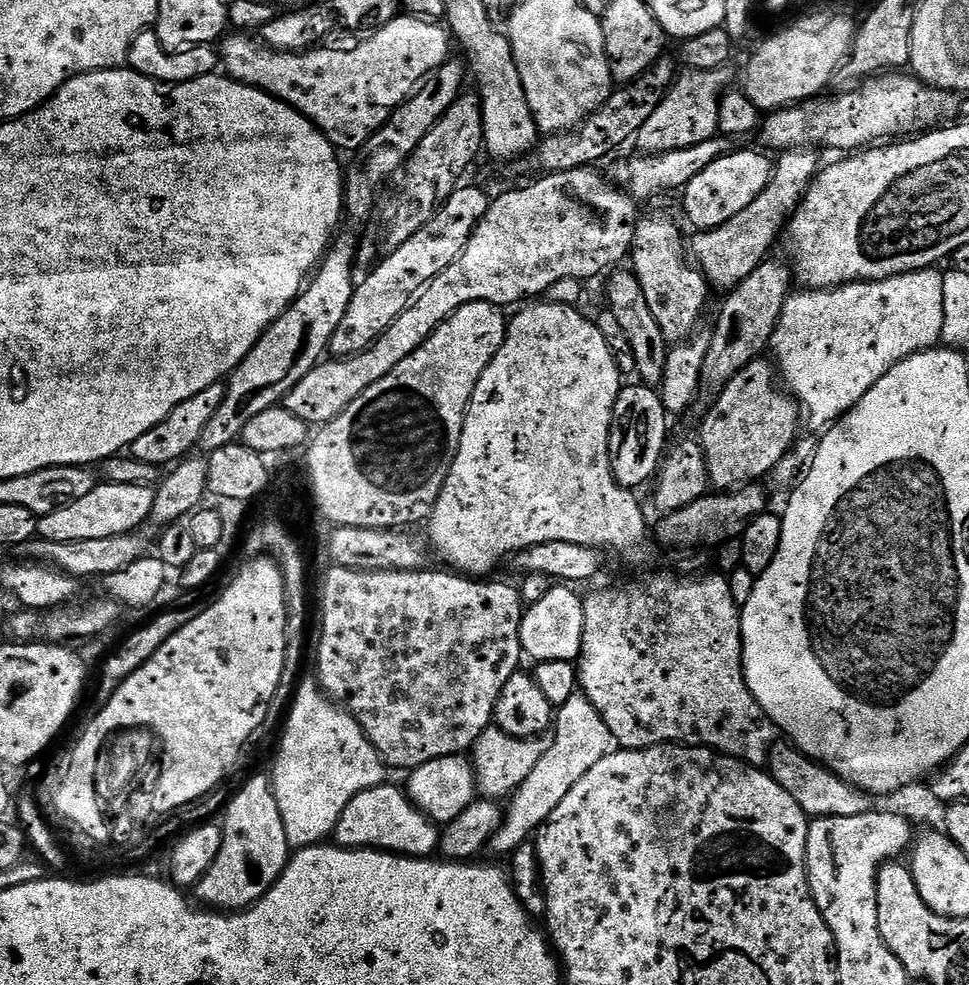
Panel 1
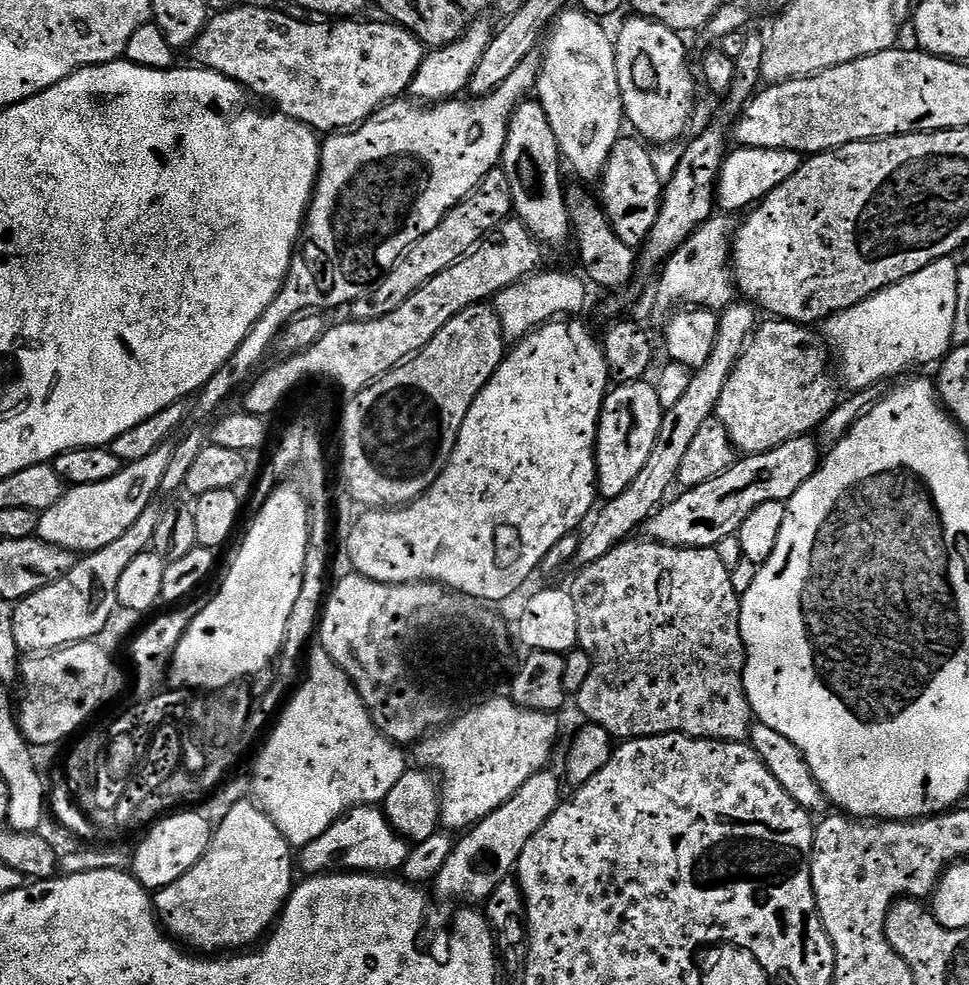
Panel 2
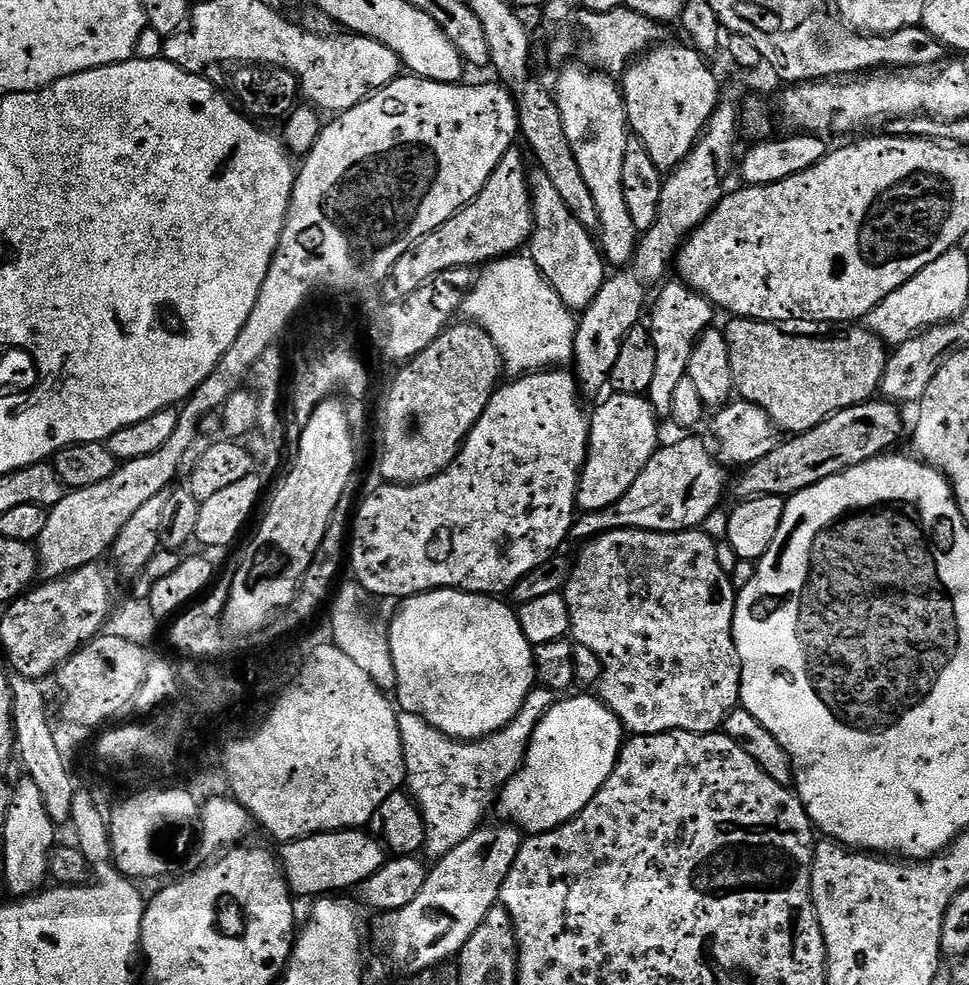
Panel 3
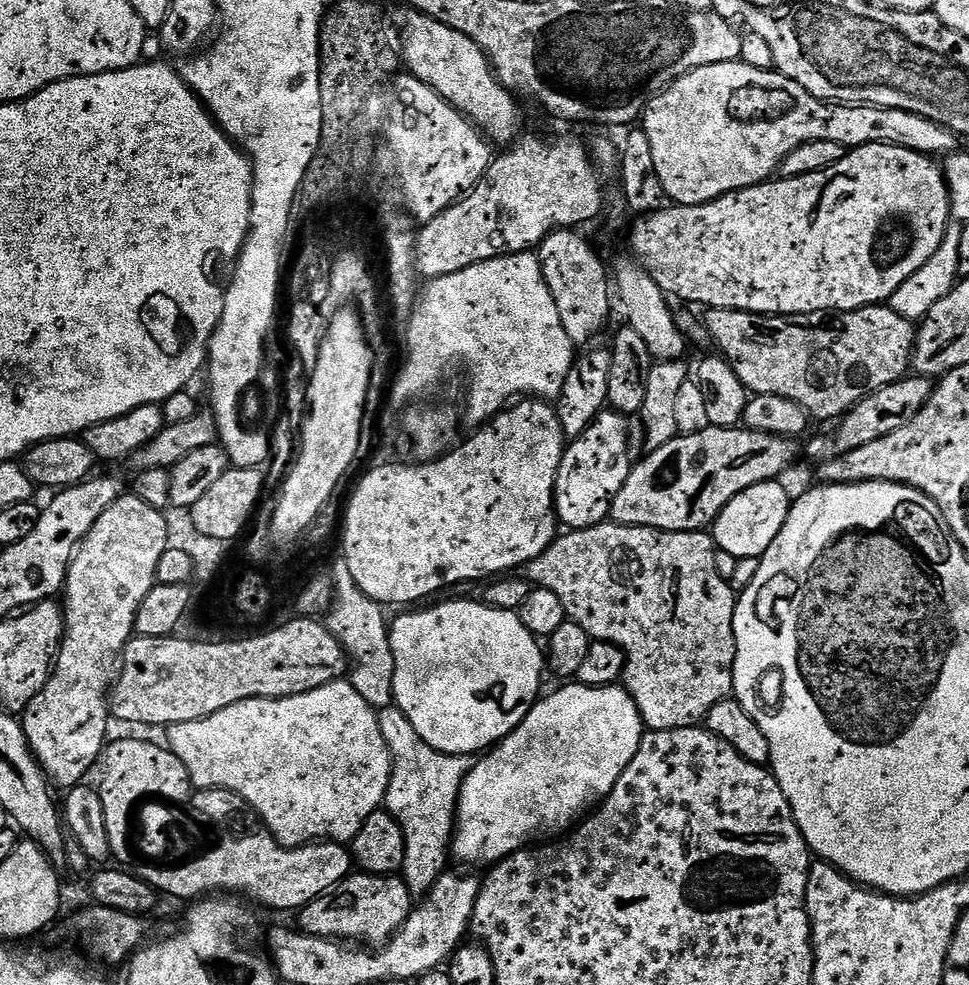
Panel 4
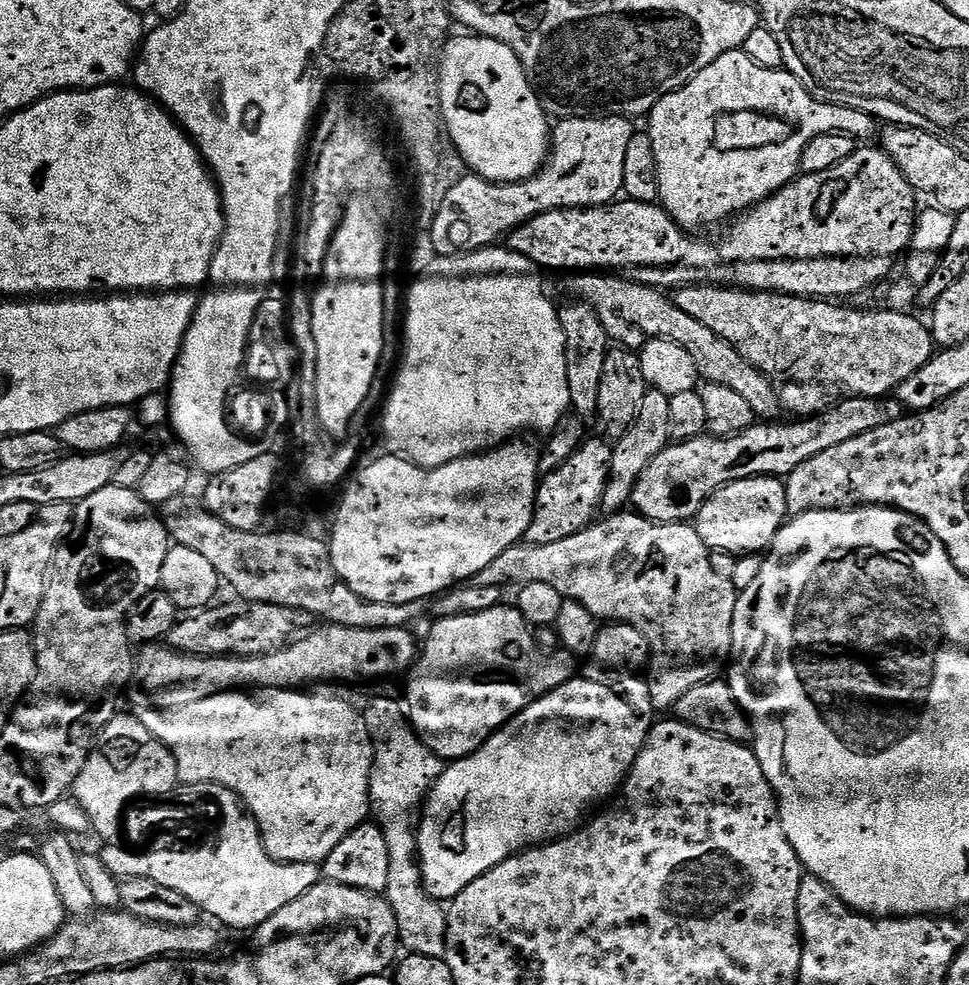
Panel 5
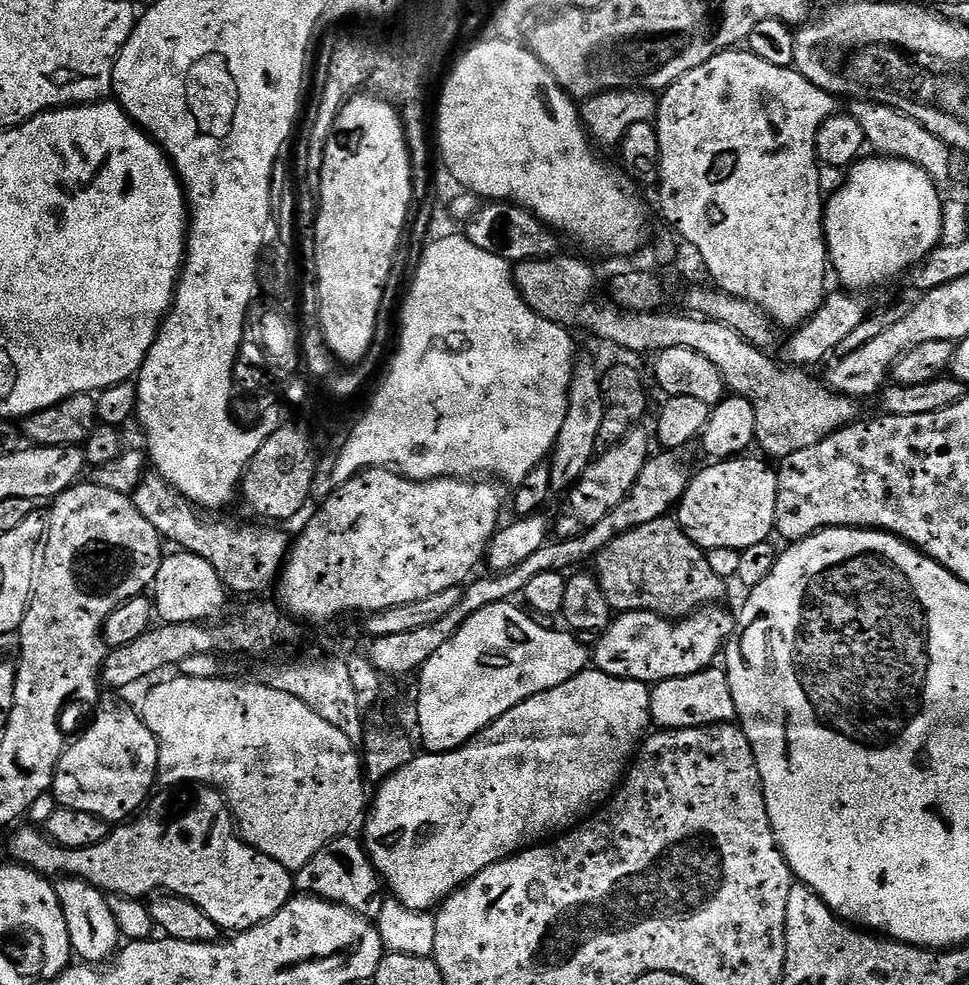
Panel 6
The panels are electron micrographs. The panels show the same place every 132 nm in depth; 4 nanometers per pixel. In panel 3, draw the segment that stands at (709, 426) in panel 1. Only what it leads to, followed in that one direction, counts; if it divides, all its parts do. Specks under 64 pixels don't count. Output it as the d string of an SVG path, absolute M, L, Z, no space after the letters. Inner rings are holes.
M743 318L729 319L728 328L723 329L724 337L728 343L730 350L730 370L732 377L736 383L735 391L738 393L739 399L748 400L754 406L758 406L762 410L766 410L766 414L770 414L770 418L784 434L799 434L802 432L809 432L814 426L818 426L822 421L827 420L828 417L838 414L842 410L846 410L850 406L858 406L865 404L868 400L873 399L879 393L880 383L884 377L884 371L888 365L888 357L890 355L889 349L886 347L883 340L879 340L874 333L872 333L866 326L848 326L840 332L837 336L827 336L827 331L824 330L804 330L808 332L787 332L787 327L781 326L776 322L769 322L767 320L745 320Z

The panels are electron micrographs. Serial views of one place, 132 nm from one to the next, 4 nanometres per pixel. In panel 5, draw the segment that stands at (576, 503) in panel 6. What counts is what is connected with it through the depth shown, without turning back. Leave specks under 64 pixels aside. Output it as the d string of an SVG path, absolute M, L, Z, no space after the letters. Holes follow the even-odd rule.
M650 390L642 398L642 406L638 406L638 418L626 430L621 440L615 441L612 449L612 461L608 467L608 481L604 491L603 511L608 514L621 513L631 505L634 486L638 478L642 478L642 470L650 466L650 462L672 440L670 430L671 396Z

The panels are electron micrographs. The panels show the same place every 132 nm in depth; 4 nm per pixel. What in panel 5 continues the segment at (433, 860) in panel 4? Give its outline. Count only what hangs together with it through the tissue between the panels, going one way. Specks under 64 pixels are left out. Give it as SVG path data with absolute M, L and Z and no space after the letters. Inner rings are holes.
M376 694L368 705L363 705L362 715L374 750L370 770L370 816L386 838L386 850L390 850L390 874L382 895L394 910L401 945L408 948L411 955L443 960L448 914L445 905L424 888L416 855L416 829L424 802L443 774L446 764L426 747L399 699Z

